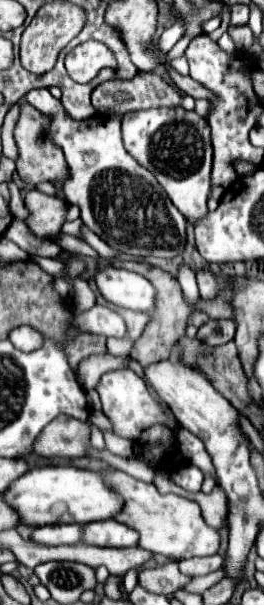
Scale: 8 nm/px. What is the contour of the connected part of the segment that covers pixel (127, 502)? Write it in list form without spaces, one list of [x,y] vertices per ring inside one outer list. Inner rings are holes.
[[[102,469],[100,475],[102,475],[104,485],[124,499],[124,505],[122,505],[120,513],[116,513],[114,519],[128,525],[130,529],[134,529],[140,535],[138,547],[148,549],[156,555],[176,559],[176,561],[214,555],[218,551],[220,535],[216,529],[212,529],[204,523],[196,501],[178,497],[172,493],[160,495],[158,489],[154,487],[154,483],[138,481],[118,469]]]

